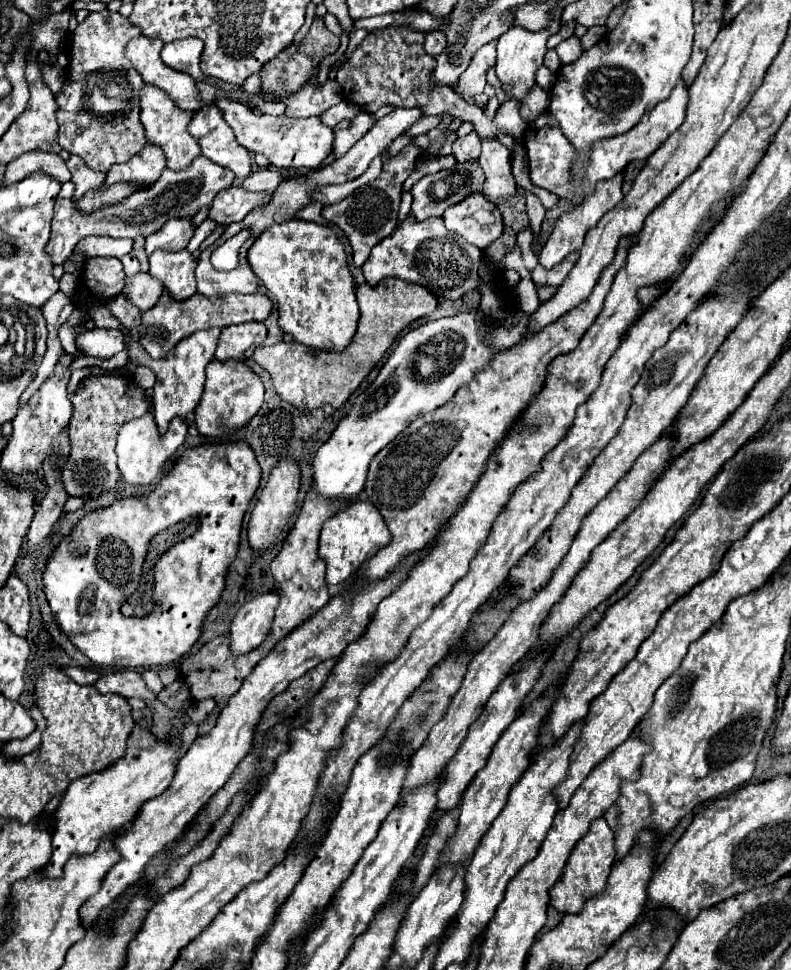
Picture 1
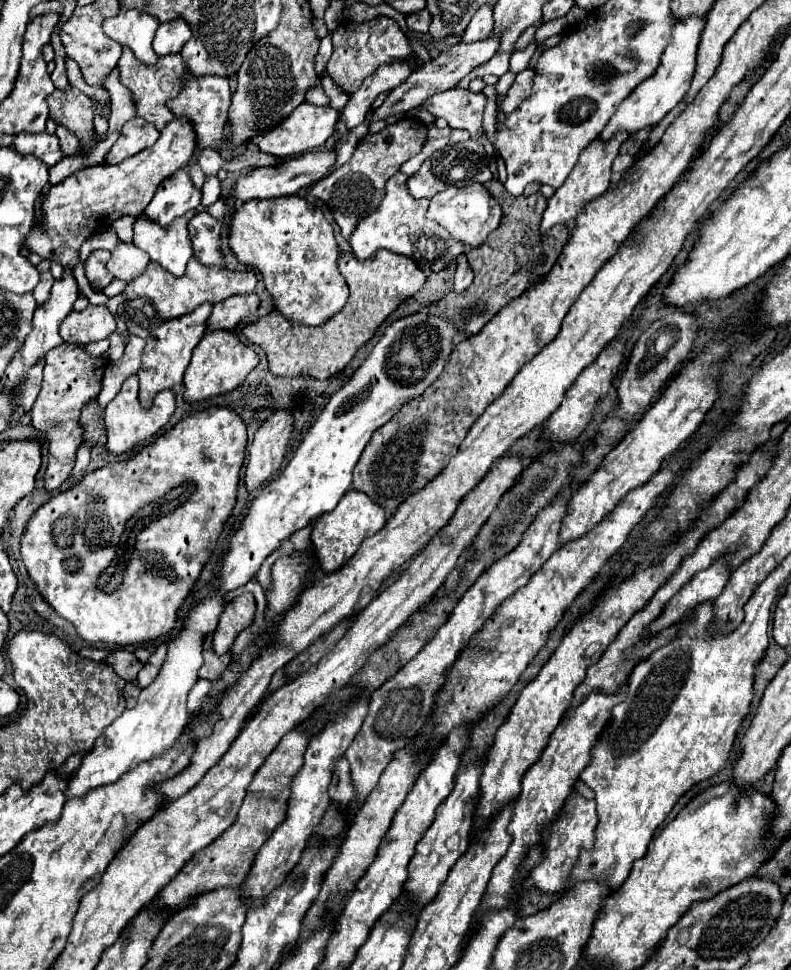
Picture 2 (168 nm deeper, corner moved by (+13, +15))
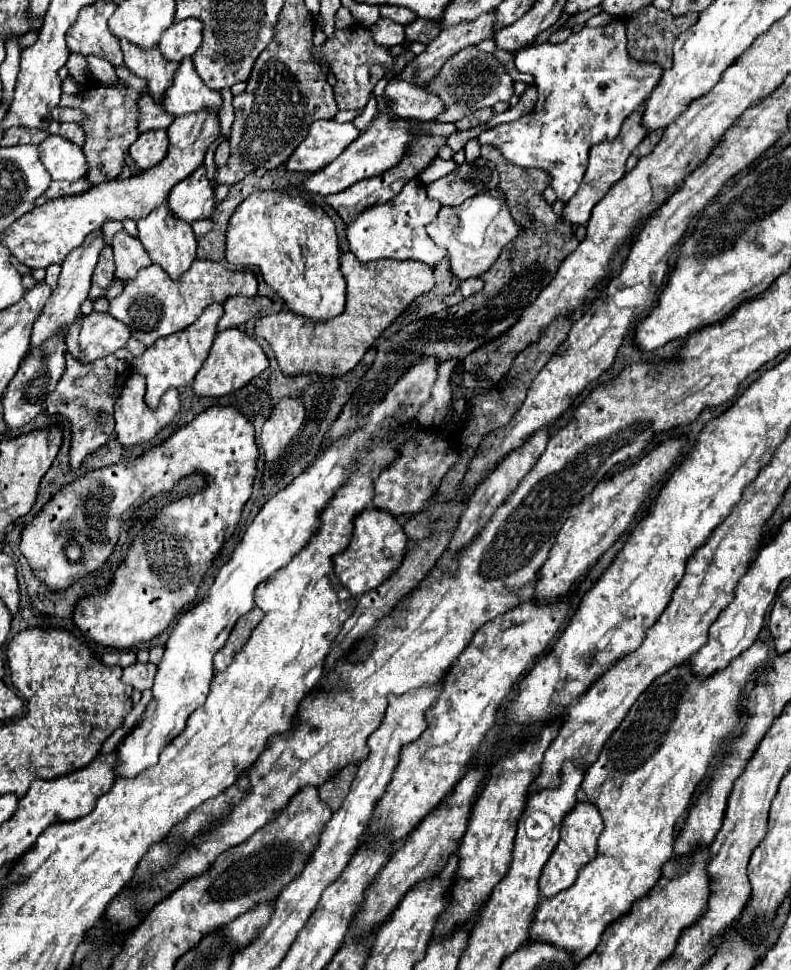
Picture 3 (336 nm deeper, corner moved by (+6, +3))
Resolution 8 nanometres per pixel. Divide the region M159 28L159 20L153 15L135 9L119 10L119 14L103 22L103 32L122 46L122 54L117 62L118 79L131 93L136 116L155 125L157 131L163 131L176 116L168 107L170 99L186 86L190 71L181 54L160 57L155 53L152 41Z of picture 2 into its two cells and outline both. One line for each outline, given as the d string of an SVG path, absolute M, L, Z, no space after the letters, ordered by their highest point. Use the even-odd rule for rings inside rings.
M120 9L119 14L103 22L105 35L119 43L119 45L129 47L135 58L145 65L156 65L160 59L160 56L155 53L152 46L152 41L158 28L159 20L155 19L153 15L135 9Z
M122 46L122 54L116 68L118 69L119 81L131 93L136 116L155 125L157 131L163 131L163 128L176 118L169 109L168 102L170 99L176 99L181 89L186 86L190 76L187 63L185 63L181 54L166 55L160 57L156 65L145 65L135 58L129 47Z

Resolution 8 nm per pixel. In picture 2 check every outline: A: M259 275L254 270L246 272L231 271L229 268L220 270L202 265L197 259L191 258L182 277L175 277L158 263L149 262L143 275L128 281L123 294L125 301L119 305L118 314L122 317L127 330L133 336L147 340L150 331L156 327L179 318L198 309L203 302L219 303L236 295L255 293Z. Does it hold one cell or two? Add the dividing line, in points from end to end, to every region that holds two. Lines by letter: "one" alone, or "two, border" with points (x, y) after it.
A: one

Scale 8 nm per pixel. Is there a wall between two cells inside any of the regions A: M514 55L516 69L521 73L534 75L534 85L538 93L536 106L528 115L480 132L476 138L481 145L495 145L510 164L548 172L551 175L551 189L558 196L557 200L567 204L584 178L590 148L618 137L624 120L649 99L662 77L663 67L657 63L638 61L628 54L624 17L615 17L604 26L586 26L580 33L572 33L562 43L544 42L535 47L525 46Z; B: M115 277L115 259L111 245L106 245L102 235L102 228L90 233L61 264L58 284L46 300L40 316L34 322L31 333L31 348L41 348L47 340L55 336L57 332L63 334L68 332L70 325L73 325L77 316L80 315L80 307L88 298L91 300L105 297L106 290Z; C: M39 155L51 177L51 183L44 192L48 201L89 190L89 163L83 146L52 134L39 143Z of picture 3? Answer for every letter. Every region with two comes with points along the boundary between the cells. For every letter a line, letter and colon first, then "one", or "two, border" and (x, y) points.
A: one
B: two, border (105, 244), (99, 252), (90, 277), (90, 286), (87, 292), (89, 297)
C: two, border (86, 176), (81, 176), (73, 182), (51, 180)

